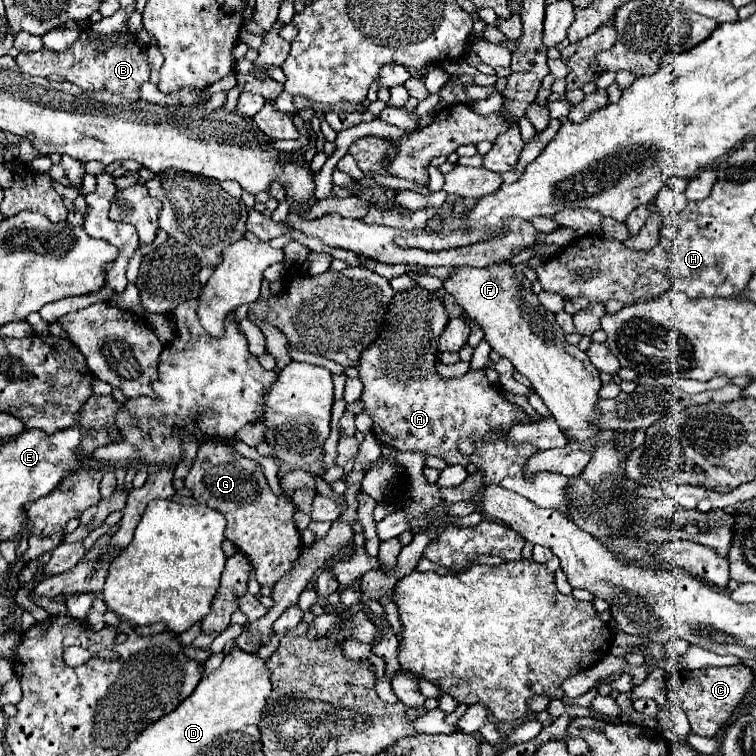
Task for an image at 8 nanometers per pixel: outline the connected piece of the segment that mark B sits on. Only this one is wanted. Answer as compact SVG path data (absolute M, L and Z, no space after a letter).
M82 32L80 40L74 44L74 48L66 52L52 52L52 50L38 50L38 52L20 52L16 56L16 64L20 66L22 72L32 74L32 76L52 76L60 74L68 82L78 84L82 90L104 90L108 88L114 94L120 94L128 100L138 100L140 98L140 86L148 80L148 58L142 48L136 46L130 34L122 34L120 40L106 48L106 52L98 52L96 44L88 40L86 32Z

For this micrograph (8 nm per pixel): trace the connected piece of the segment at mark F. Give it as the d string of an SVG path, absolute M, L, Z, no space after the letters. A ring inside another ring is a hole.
M510 262L490 264L490 268L454 268L454 272L442 280L442 288L460 304L468 318L472 318L482 330L484 340L494 352L508 358L516 372L532 382L534 392L550 408L558 426L572 436L572 442L584 442L596 436L600 430L592 424L596 418L598 390L602 386L598 370L590 364L586 352L566 342L566 334L558 326L552 312L548 312L524 274L518 274Z

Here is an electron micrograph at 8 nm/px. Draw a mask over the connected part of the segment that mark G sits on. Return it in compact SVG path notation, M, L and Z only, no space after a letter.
M204 442L198 448L196 462L184 478L184 484L192 490L194 498L218 510L226 518L224 536L250 558L260 584L276 584L294 566L302 550L300 532L292 518L294 506L288 498L276 496L268 488L258 462L240 456L228 444Z

